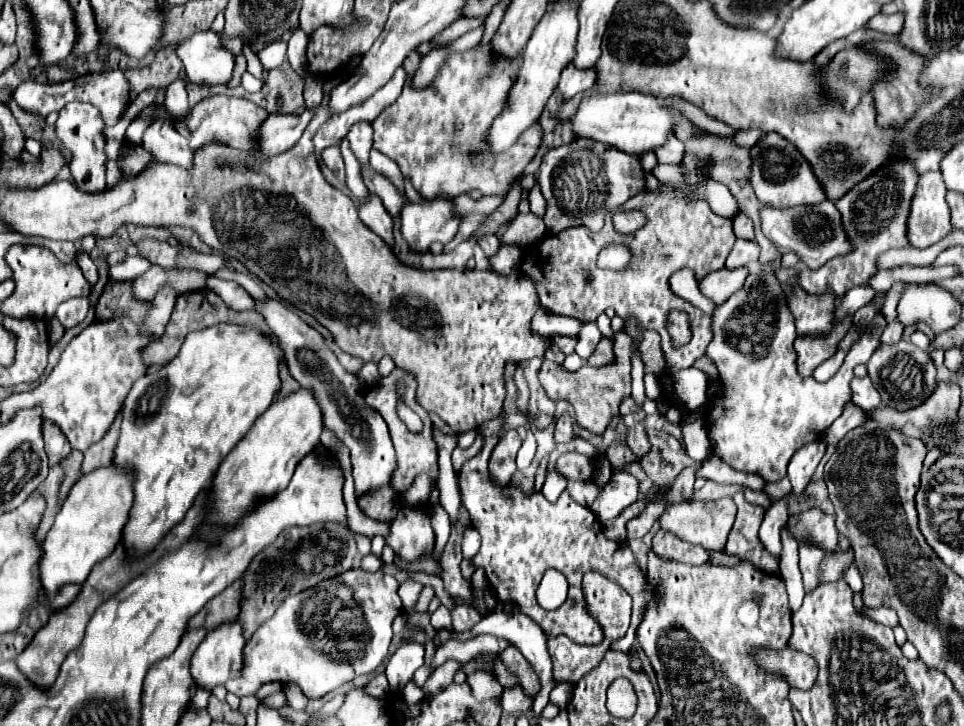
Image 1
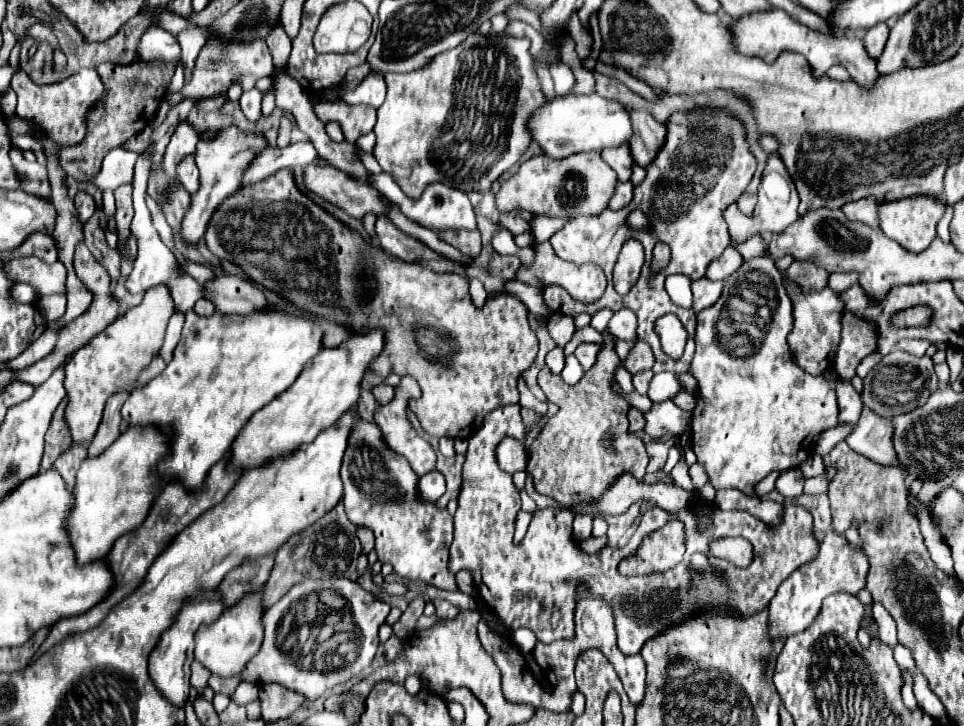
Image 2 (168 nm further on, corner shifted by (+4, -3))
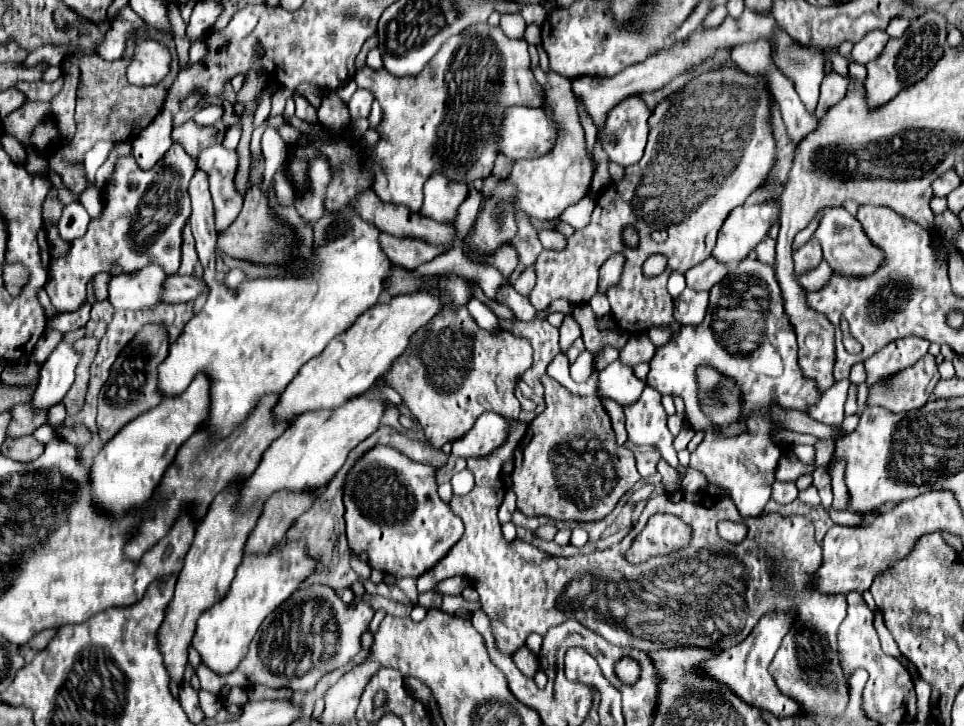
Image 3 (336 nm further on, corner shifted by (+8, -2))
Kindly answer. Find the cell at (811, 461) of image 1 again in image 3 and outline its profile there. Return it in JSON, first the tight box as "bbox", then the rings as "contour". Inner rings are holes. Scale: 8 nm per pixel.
{"bbox":[772,481,798,505],"contour":[[[776,481],[772,485],[772,499],[776,503],[782,503],[782,505],[790,503],[790,501],[796,499],[796,495],[798,495],[798,489],[796,489],[794,483],[780,483],[780,481]]]}

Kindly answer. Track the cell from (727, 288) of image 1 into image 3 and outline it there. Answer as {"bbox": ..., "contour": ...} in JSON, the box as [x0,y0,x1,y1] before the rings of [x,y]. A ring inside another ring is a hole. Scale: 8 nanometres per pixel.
{"bbox":[674,289,708,325],"contour":[[[684,289],[678,299],[674,299],[676,315],[682,325],[698,325],[702,323],[708,309],[708,291]]]}

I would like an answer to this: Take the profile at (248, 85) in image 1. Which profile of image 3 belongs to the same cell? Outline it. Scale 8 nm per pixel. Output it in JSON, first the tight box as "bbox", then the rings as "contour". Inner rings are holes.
{"bbox":[222,119,242,149],"contour":[[[238,119],[238,123],[234,127],[230,127],[230,131],[226,133],[222,145],[228,147],[228,149],[234,149],[238,145],[238,141],[240,141],[240,135],[242,135],[242,119]]]}

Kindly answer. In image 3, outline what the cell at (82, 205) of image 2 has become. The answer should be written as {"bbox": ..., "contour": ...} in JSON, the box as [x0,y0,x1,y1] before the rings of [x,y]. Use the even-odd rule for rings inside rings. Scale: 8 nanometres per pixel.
{"bbox":[58,203,90,241],"contour":[[[70,203],[62,209],[62,217],[58,221],[60,237],[66,241],[74,241],[86,233],[86,227],[90,223],[90,217],[82,203]]]}

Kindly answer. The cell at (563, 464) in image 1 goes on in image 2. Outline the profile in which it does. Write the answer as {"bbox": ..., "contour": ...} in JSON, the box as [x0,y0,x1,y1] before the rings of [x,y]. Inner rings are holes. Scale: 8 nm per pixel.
{"bbox":[526,332,646,508],"contour":[[[604,332],[596,364],[576,386],[564,384],[564,380],[548,368],[542,368],[538,374],[538,384],[548,402],[554,402],[560,410],[546,420],[538,438],[530,444],[526,472],[532,476],[534,490],[552,498],[560,506],[574,508],[584,502],[598,502],[606,488],[610,488],[622,474],[632,474],[638,482],[642,482],[646,474],[646,448],[642,450],[640,440],[636,442],[632,434],[628,434],[626,412],[630,404],[610,390],[618,364],[620,358],[614,350],[614,338],[610,332]],[[606,432],[612,434],[612,448],[604,446]]]}

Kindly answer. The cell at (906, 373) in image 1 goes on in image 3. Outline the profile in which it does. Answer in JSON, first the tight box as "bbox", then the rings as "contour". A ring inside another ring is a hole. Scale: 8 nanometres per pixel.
{"bbox":[866,355,940,413],"contour":[[[924,355],[912,367],[898,371],[898,375],[890,375],[886,381],[874,383],[874,387],[870,385],[866,405],[880,405],[894,413],[918,409],[930,399],[938,381],[940,373],[934,357]]]}

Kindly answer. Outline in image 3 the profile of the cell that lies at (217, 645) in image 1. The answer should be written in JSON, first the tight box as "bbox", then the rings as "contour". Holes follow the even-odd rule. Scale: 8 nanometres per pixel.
{"bbox":[192,541,314,673],"contour":[[[284,541],[272,549],[270,555],[244,555],[226,597],[206,609],[196,623],[192,647],[200,653],[202,663],[216,673],[234,671],[234,667],[248,655],[248,645],[266,615],[270,615],[278,603],[288,599],[312,571],[314,561],[304,555],[304,543]]]}

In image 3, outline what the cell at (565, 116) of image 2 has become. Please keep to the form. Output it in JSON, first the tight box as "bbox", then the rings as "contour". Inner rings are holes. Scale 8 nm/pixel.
{"bbox":[500,107,560,161],"contour":[[[512,107],[504,115],[502,131],[500,131],[500,151],[518,161],[518,159],[536,159],[554,149],[560,139],[560,121],[554,115],[548,115],[544,107]]]}

